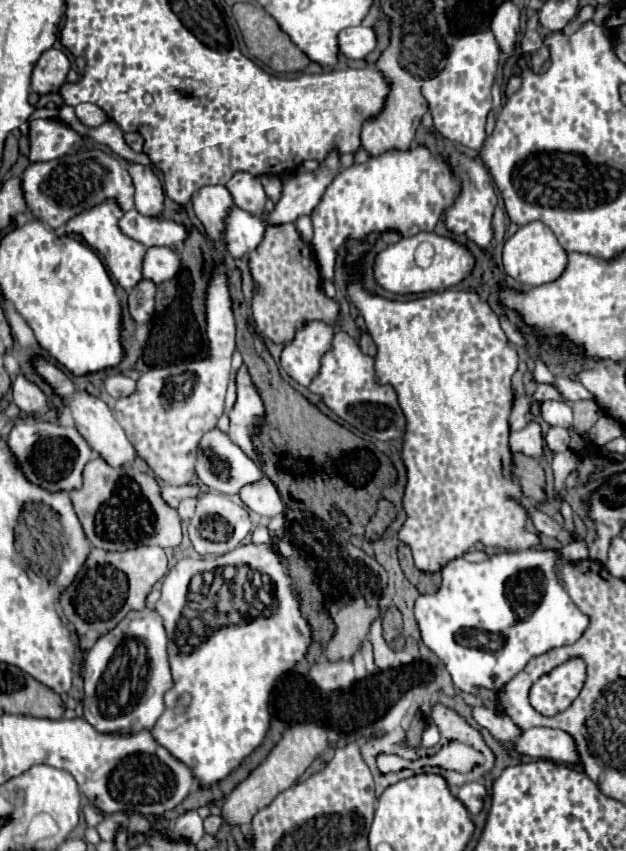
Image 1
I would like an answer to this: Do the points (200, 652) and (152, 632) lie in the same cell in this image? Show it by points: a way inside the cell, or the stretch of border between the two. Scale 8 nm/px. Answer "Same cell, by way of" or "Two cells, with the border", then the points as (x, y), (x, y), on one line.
Two cells, with the border (158, 721), (165, 711), (164, 693), (173, 687), (173, 681), (167, 654), (166, 630), (164, 629), (162, 618), (153, 610)

